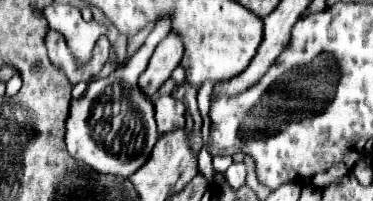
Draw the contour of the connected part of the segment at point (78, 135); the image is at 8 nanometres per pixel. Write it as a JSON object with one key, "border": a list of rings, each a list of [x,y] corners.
{"border":[[[160,22],[154,26],[141,48],[128,60],[124,66],[120,66],[104,80],[94,80],[88,84],[86,92],[74,100],[74,116],[72,116],[72,102],[70,102],[70,118],[66,118],[66,146],[72,158],[76,158],[82,164],[88,164],[100,174],[116,174],[128,178],[134,174],[150,156],[156,140],[158,140],[158,130],[154,122],[154,108],[152,102],[138,90],[138,74],[141,74],[148,65],[149,59],[154,52],[154,46],[161,42],[170,32],[170,22]]]}

